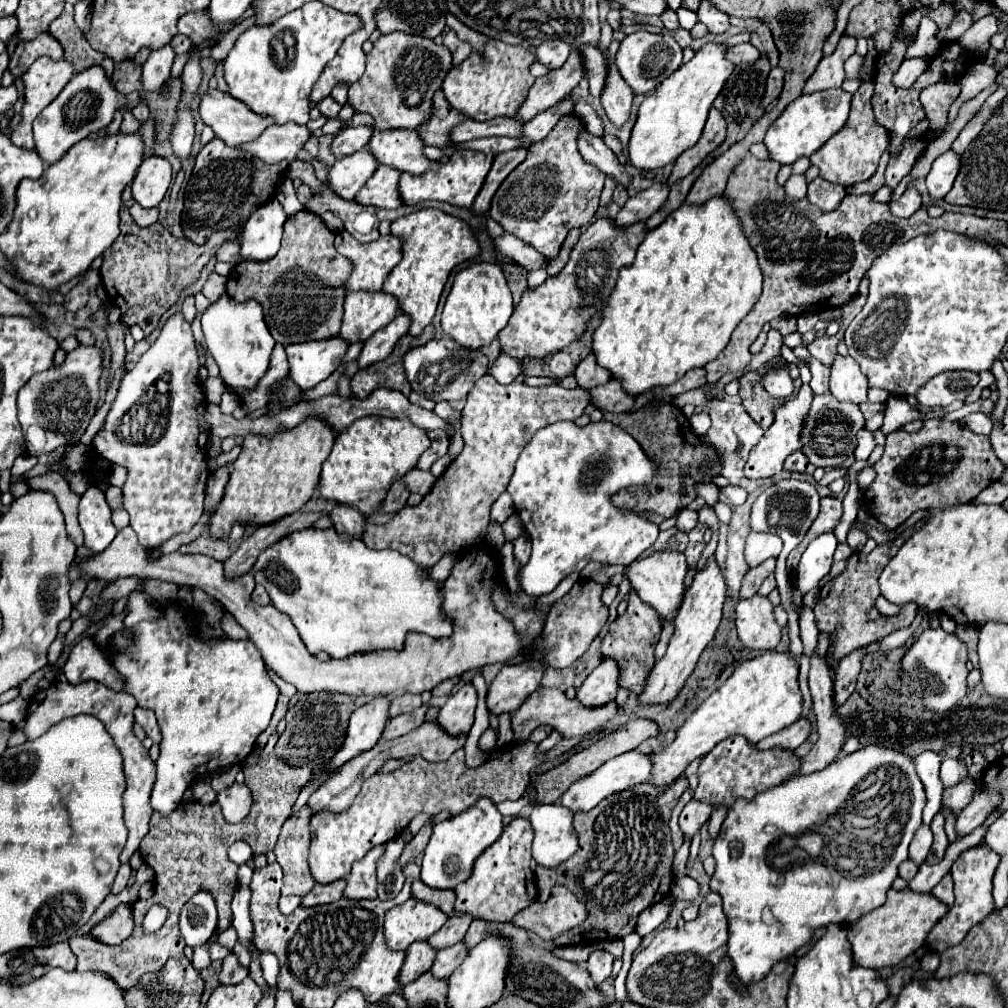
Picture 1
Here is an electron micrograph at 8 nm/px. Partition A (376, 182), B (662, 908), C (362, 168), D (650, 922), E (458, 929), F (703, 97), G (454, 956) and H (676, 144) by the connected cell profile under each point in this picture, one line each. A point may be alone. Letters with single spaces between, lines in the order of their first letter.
A
B D
C
E
F H
G

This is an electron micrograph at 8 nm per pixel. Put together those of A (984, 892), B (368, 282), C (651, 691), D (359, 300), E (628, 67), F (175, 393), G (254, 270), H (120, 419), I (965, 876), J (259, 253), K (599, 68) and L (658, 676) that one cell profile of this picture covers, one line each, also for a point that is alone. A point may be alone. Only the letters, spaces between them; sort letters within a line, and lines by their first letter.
A I
B
C L
D
E
F H
G
J
K

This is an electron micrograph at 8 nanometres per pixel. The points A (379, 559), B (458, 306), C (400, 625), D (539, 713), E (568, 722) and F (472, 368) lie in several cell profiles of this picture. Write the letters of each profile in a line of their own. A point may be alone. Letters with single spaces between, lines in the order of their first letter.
A C
B
D E
F

